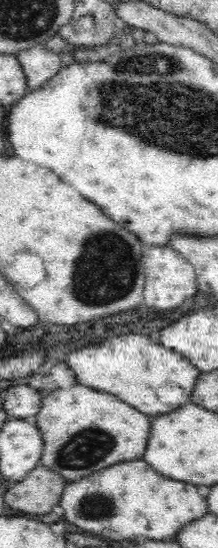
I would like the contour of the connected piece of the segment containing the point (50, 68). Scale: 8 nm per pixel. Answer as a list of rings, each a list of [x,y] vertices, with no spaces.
[[[43,45],[20,51],[16,56],[26,75],[27,89],[31,91],[43,86],[61,69],[62,53],[51,51]]]

